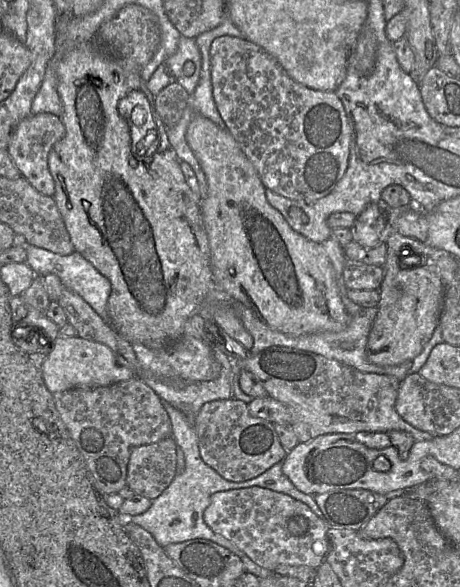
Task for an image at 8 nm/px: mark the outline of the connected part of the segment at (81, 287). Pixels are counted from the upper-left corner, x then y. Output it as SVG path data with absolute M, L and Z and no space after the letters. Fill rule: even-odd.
M26 244L26 249L26 263L36 276L42 277L49 273L57 275L65 288L81 296L105 322L110 324L108 299L111 293L111 283L80 253L75 251L69 255L60 255L30 244Z

